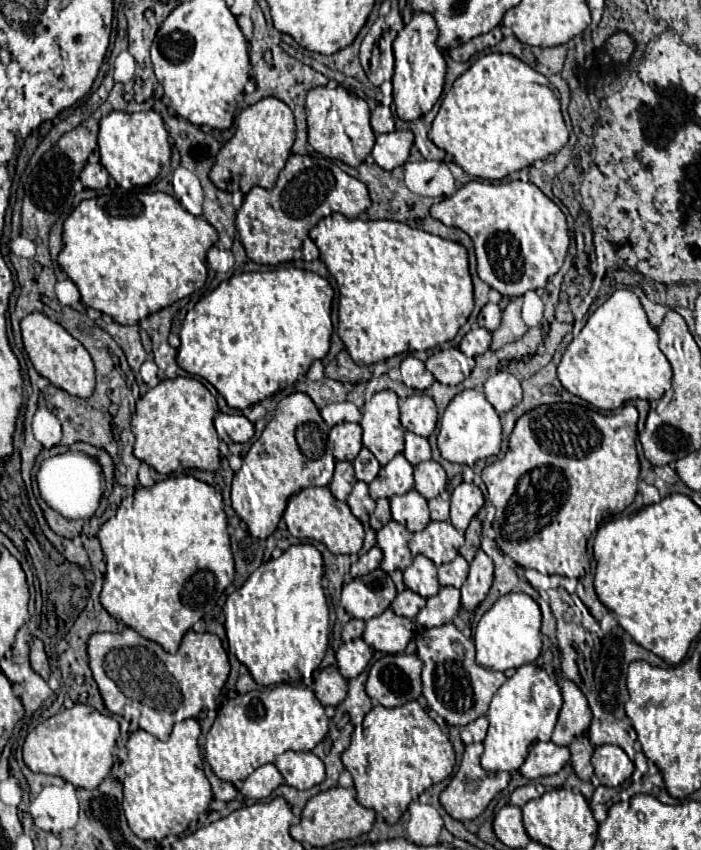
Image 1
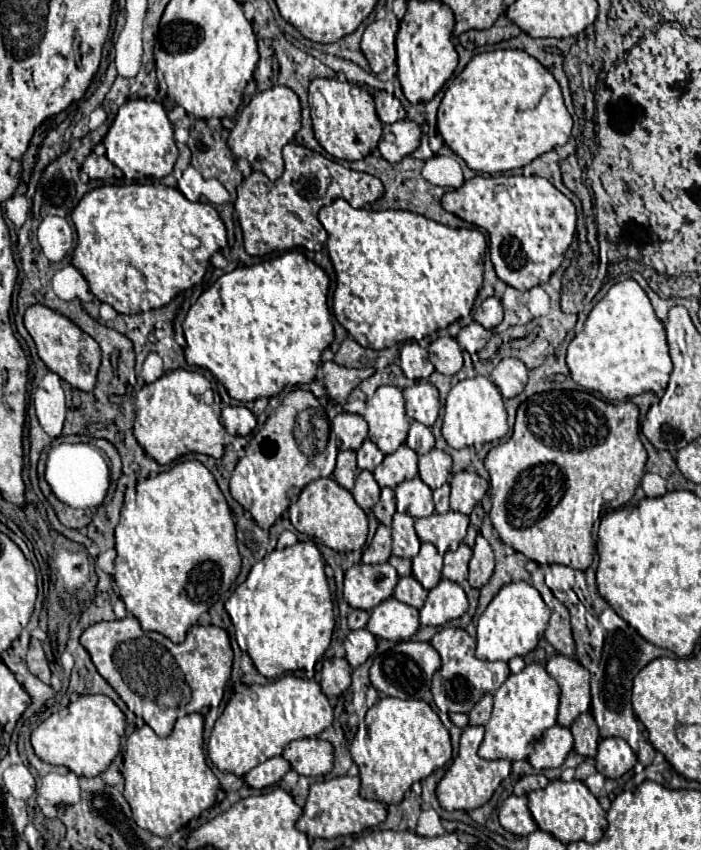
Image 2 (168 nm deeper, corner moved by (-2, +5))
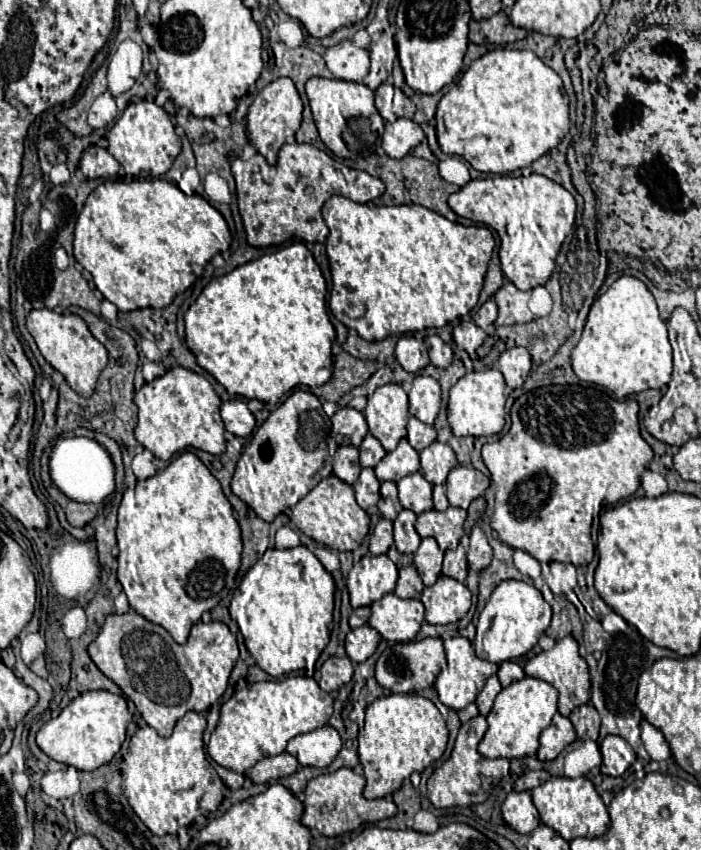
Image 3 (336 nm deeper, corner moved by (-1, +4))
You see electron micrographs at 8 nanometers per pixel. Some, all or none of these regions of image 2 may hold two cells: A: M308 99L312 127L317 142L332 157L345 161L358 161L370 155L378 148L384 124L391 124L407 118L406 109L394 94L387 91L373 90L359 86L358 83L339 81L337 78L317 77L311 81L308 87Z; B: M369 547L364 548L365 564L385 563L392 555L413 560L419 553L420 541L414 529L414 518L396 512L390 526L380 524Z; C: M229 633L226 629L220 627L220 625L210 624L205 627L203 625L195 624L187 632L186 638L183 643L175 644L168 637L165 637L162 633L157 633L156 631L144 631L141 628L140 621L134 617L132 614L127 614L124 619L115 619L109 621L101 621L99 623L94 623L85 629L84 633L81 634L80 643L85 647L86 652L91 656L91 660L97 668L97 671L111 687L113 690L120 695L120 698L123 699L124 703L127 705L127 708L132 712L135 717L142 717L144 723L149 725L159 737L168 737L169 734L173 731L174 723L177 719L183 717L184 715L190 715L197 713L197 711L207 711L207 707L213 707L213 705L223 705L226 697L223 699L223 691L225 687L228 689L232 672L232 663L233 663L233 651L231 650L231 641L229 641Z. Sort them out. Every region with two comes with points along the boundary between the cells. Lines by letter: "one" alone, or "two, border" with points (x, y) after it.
A: two, border (372, 92), (376, 115), (384, 123)
B: two, border (390, 526), (391, 540), (392, 554)
C: one

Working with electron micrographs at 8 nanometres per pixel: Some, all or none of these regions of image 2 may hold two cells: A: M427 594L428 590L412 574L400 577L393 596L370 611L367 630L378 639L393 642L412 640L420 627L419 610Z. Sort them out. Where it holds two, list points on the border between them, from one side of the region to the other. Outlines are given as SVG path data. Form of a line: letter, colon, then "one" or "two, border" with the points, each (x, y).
A: two, border (392, 596), (414, 606), (418, 610)

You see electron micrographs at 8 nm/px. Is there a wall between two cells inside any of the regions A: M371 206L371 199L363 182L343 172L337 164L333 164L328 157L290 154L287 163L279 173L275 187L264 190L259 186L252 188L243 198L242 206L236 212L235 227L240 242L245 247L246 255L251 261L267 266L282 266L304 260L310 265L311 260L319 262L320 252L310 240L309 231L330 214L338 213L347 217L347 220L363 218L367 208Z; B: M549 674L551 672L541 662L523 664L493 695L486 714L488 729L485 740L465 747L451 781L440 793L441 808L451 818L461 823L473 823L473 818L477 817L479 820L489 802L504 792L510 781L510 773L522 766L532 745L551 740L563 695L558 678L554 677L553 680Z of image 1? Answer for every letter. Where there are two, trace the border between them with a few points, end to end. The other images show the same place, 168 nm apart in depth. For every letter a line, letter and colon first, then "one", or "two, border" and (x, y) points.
A: one
B: two, border (483, 743), (483, 750), (479, 760), (480, 765), (489, 771), (501, 770), (509, 773)

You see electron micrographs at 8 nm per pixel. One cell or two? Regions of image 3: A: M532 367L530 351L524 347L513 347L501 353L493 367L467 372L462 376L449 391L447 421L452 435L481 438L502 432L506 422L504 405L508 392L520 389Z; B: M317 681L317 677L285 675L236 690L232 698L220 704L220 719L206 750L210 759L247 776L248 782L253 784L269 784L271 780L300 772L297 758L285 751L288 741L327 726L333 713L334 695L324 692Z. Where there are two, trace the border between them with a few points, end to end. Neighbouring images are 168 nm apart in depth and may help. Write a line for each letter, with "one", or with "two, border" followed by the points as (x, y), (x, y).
A: two, border (492, 367), (501, 374), (508, 391)
B: two, border (285, 751), (263, 757), (247, 773), (247, 776)

